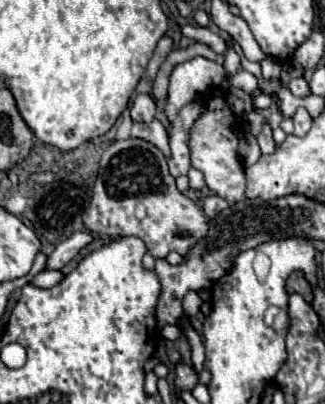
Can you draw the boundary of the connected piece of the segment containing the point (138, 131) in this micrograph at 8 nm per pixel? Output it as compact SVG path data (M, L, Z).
M152 119L150 123L132 123L132 131L130 131L132 137L138 137L138 139L144 139L152 145L156 145L166 157L170 157L170 145L168 145L168 135L166 135L166 129L164 125L158 121L158 119Z

